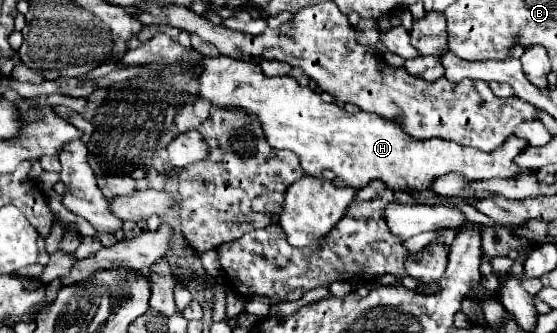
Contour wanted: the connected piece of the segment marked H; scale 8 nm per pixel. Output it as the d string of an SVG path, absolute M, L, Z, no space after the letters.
M156 33L148 43L142 43L136 49L126 51L124 59L118 61L118 65L114 61L108 61L100 67L96 67L96 71L92 71L88 77L104 77L108 75L112 69L124 67L124 65L166 65L172 61L182 61L182 63L204 63L204 73L198 78L199 93L198 97L208 99L216 105L238 105L242 109L246 109L248 113L258 115L258 119L262 121L266 139L272 147L276 149L288 149L294 151L300 157L302 169L304 173L312 175L312 177L322 177L324 171L334 171L336 173L336 185L338 187L352 187L352 189L360 189L366 187L368 181L372 179L380 179L384 181L388 187L392 189L410 189L410 191L428 191L432 189L432 183L438 177L456 173L468 181L480 181L480 179L494 179L494 177L516 177L520 173L532 173L532 169L522 169L514 163L514 157L520 155L520 151L524 151L524 139L512 137L508 139L508 143L504 143L504 147L486 153L486 151L476 151L472 147L464 147L458 143L452 143L448 139L440 139L440 137L432 137L432 139L414 139L408 133L404 133L398 125L396 119L384 119L376 113L368 113L368 111L358 111L358 113L348 113L344 107L338 107L336 103L326 103L322 101L320 93L312 91L310 87L302 87L296 79L292 77L266 77L260 69L258 63L248 63L248 61L238 61L238 59L230 59L230 57L216 57L216 59L208 59L202 57L200 53L196 53L194 49L186 51L180 43L176 43L174 39L170 39L166 33Z

